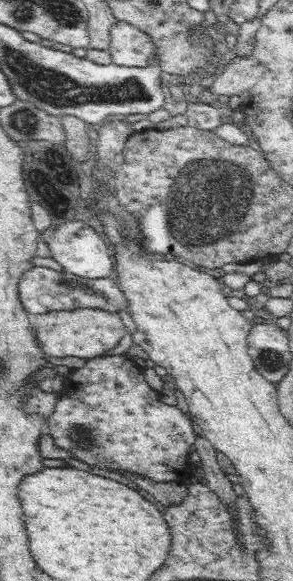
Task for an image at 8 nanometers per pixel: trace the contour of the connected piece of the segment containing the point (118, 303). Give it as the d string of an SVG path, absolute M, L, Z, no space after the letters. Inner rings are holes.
M32 266L20 278L20 299L30 315L41 311L68 311L73 309L94 308L117 313L128 307L121 287L110 276L90 280L78 280L73 277L56 276L50 268Z

